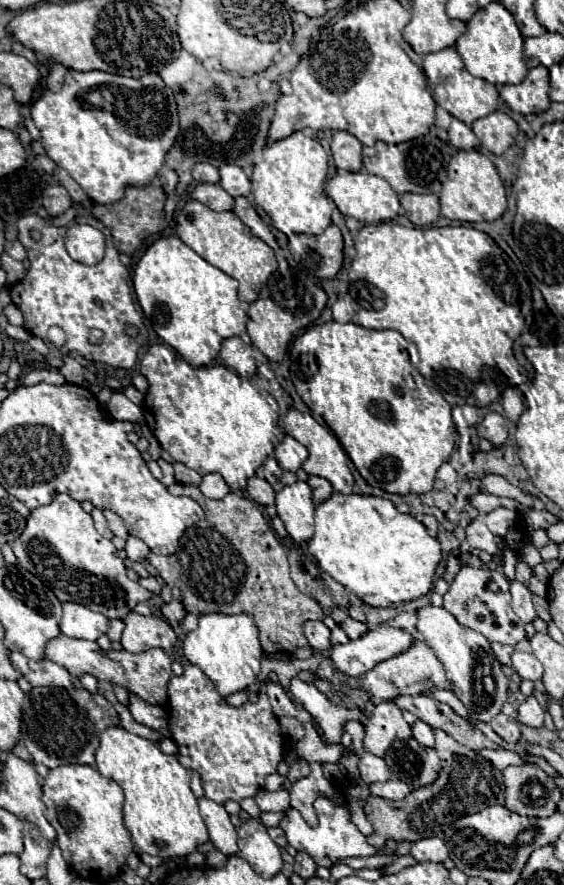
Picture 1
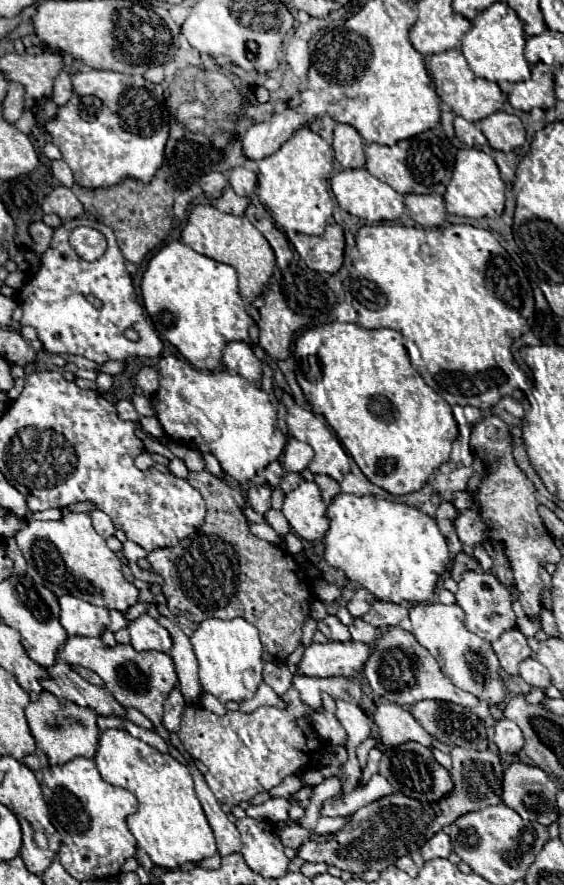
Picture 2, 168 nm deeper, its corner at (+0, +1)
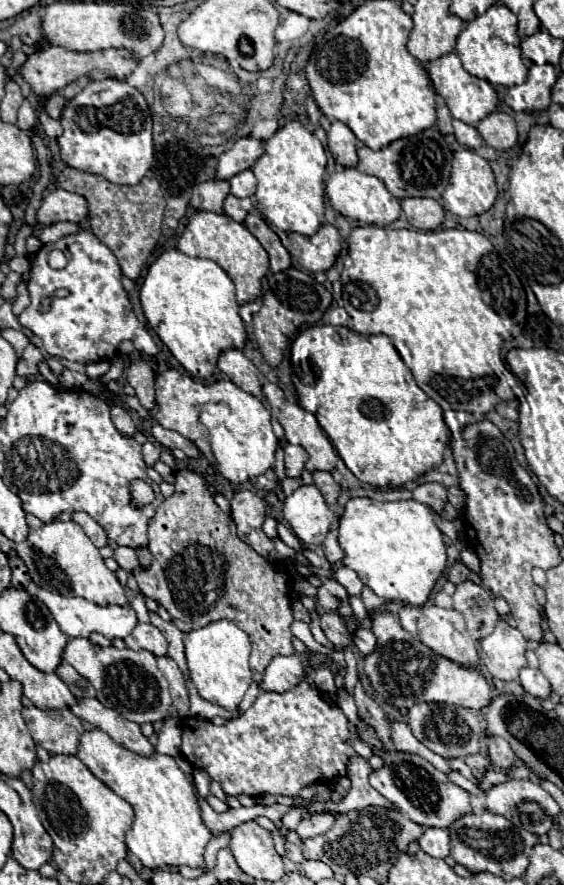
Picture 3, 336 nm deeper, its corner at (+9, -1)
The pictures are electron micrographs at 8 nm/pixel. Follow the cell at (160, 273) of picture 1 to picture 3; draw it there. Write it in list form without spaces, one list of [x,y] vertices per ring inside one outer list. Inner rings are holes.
[[[176,248],[162,252],[146,272],[140,302],[150,328],[194,378],[212,376],[220,352],[244,348],[246,330],[238,314],[234,282],[212,260],[192,258]]]

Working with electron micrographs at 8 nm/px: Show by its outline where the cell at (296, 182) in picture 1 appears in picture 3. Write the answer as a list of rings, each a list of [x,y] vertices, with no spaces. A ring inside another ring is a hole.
[[[288,122],[268,142],[266,152],[256,160],[252,172],[258,180],[256,210],[274,226],[304,236],[316,234],[324,224],[324,174],[326,152],[320,140],[300,122]]]

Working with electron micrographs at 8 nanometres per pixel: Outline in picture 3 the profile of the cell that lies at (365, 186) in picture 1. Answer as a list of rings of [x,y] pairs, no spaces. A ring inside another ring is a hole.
[[[344,168],[340,172],[334,172],[326,182],[326,196],[330,198],[334,210],[358,222],[386,226],[386,224],[392,224],[400,216],[400,200],[394,198],[378,178],[362,174],[356,168]]]

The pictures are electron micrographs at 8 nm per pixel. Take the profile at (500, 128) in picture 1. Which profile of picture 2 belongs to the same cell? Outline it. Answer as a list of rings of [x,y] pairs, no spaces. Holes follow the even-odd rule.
[[[495,112],[481,122],[477,122],[485,138],[489,140],[489,146],[495,150],[513,150],[519,148],[525,142],[525,128],[519,116],[507,114],[507,112]]]

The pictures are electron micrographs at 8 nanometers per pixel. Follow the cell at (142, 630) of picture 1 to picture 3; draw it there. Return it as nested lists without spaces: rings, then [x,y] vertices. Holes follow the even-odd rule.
[[[150,622],[138,624],[130,632],[130,636],[124,638],[124,642],[130,650],[148,650],[154,656],[166,656],[166,650],[168,650],[168,642],[166,642],[164,634]]]

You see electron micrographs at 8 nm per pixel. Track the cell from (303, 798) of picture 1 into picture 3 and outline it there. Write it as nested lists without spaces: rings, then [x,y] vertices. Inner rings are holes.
[[[322,812],[322,814],[312,814],[312,816],[304,816],[296,828],[298,836],[302,840],[306,838],[314,838],[314,836],[320,836],[324,834],[338,818],[340,814],[330,814],[330,812]]]

